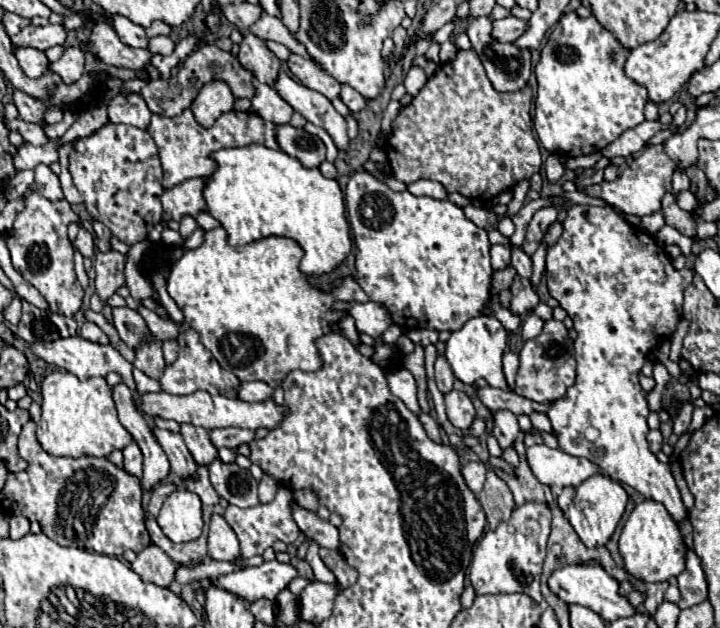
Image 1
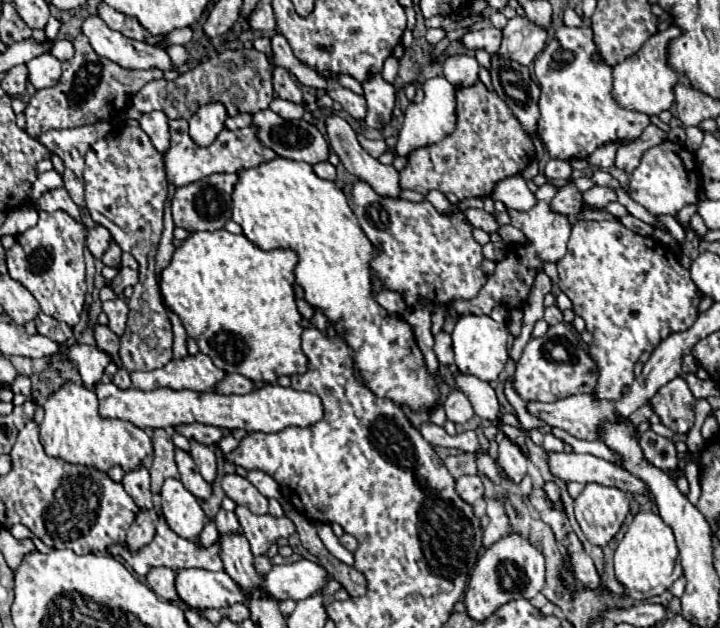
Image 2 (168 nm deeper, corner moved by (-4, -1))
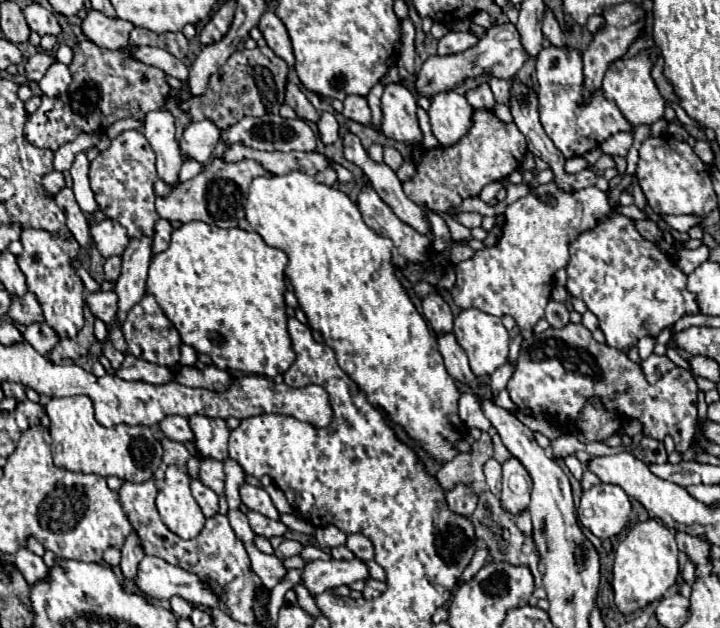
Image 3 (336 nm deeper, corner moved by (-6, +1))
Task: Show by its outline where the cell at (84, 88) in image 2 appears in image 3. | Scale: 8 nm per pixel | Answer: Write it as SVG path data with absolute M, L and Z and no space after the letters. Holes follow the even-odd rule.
M85 39L75 47L73 55L69 67L73 83L69 85L69 91L55 99L43 95L39 109L29 115L25 137L31 145L57 151L63 143L75 141L79 133L103 133L123 117L133 117L143 123L147 111L159 111L165 107L171 93L165 73L131 59L131 51L107 51Z

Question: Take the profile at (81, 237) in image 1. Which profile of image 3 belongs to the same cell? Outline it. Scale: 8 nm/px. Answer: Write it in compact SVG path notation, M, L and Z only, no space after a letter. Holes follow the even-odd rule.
M103 219L91 227L91 237L95 241L95 247L101 251L101 255L113 257L121 255L129 243L125 227L115 223L113 219Z

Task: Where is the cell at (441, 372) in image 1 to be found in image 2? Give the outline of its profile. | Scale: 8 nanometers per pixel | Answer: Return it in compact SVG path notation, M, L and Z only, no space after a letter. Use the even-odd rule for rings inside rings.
M439 333L435 337L435 355L441 365L451 367L453 365L453 345L451 345L451 335L449 333Z

